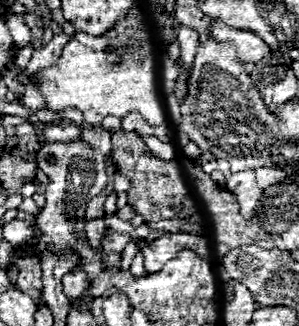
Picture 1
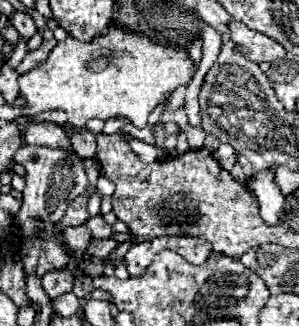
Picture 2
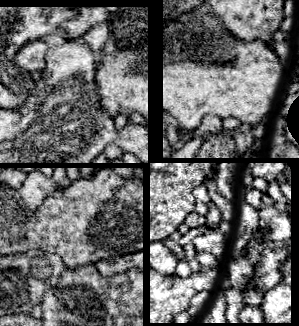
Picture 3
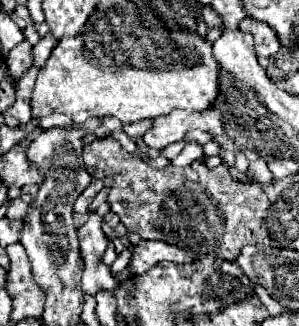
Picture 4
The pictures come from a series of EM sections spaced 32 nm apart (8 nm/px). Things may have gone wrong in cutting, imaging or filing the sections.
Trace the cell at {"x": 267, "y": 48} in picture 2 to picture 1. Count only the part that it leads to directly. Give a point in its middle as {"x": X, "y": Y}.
{"x": 251, "y": 47}

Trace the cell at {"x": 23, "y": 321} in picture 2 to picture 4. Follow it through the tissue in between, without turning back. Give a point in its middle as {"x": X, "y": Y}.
{"x": 29, "y": 325}

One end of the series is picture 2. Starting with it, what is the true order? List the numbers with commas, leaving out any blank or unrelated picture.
2, 1, 3, 4

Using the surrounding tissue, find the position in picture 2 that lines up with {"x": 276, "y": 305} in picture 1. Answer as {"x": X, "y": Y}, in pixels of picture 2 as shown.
{"x": 287, "y": 294}

